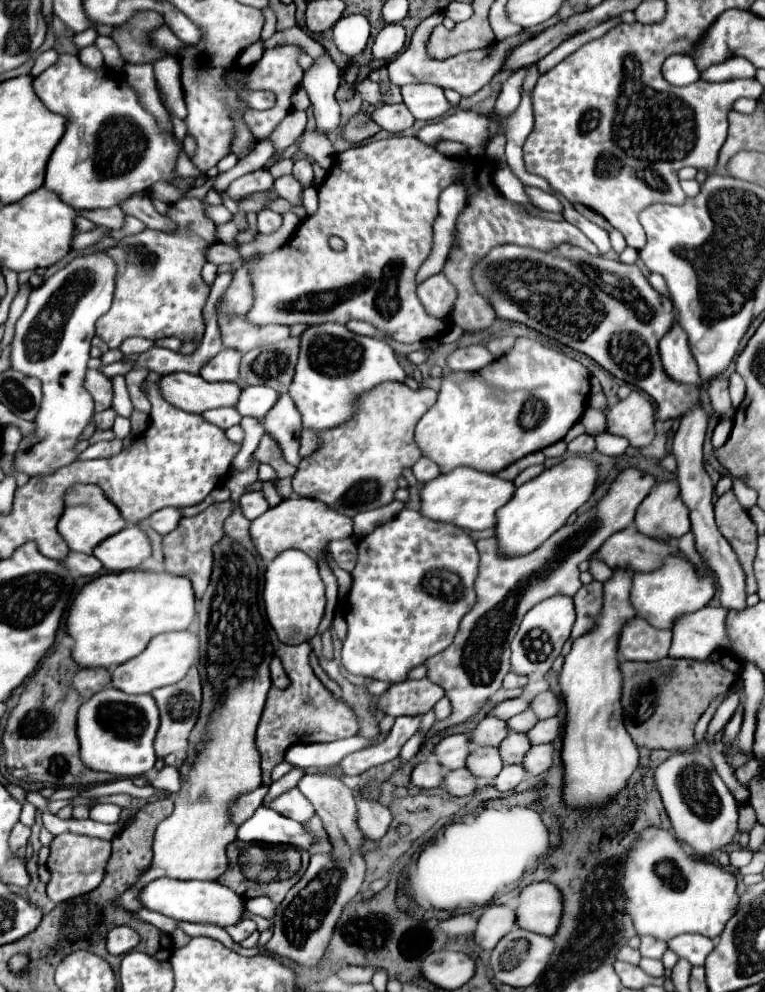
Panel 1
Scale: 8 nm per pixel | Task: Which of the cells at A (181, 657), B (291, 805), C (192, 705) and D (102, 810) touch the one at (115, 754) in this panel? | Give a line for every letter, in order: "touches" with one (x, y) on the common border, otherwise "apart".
A: touches (128, 692)
B: apart
C: touches (159, 723)
D: apart

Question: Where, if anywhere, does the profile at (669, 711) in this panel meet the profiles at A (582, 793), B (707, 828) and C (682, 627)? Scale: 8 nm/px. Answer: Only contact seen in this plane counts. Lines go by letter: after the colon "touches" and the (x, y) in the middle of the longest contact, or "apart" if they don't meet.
A: touches (622, 708)
B: touches (683, 750)
C: touches (687, 658)

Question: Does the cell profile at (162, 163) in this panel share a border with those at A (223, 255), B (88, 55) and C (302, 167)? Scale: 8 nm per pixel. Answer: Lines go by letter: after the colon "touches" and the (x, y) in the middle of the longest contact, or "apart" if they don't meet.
A: apart
B: touches (86, 64)
C: apart

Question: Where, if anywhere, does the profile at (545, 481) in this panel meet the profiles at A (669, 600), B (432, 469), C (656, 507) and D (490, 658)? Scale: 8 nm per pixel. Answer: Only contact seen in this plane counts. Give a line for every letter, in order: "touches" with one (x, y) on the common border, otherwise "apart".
A: apart
B: apart
C: apart
D: touches (526, 552)

